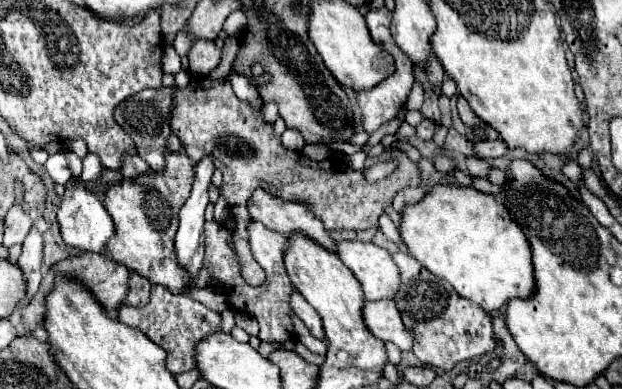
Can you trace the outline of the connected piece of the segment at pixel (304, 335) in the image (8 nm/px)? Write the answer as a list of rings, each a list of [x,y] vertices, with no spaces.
[[[292,314],[292,322],[294,322],[294,328],[296,328],[296,338],[312,352],[312,354],[320,354],[320,356],[324,356],[326,354],[326,342],[324,340],[318,340],[318,338],[314,338],[310,332],[308,332],[308,328],[304,326],[304,322],[296,316],[296,314]]]

